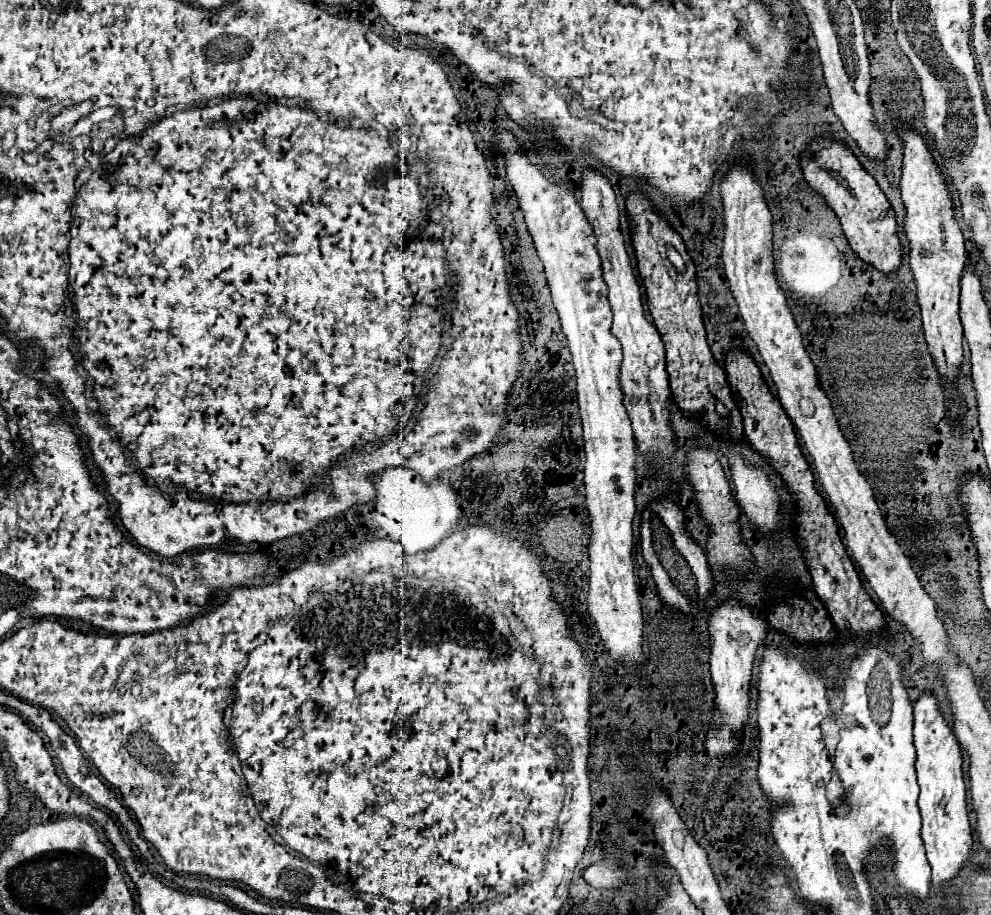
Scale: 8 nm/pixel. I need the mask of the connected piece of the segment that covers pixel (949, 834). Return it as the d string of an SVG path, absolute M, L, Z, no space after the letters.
M924 692L914 704L914 746L918 750L916 772L920 784L920 814L922 814L922 840L926 846L928 862L932 866L932 884L946 884L958 876L960 868L968 862L972 850L970 822L966 816L966 786L962 778L962 748L956 740L952 726L944 720L938 700L932 692Z

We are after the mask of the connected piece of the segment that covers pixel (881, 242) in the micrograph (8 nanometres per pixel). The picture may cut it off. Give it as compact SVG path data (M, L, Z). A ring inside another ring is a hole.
M818 138L810 144L810 152L802 156L800 164L808 184L816 188L836 212L850 248L876 270L884 274L896 274L902 264L902 244L898 238L898 222L894 210L876 180L862 170L852 150L842 142Z

